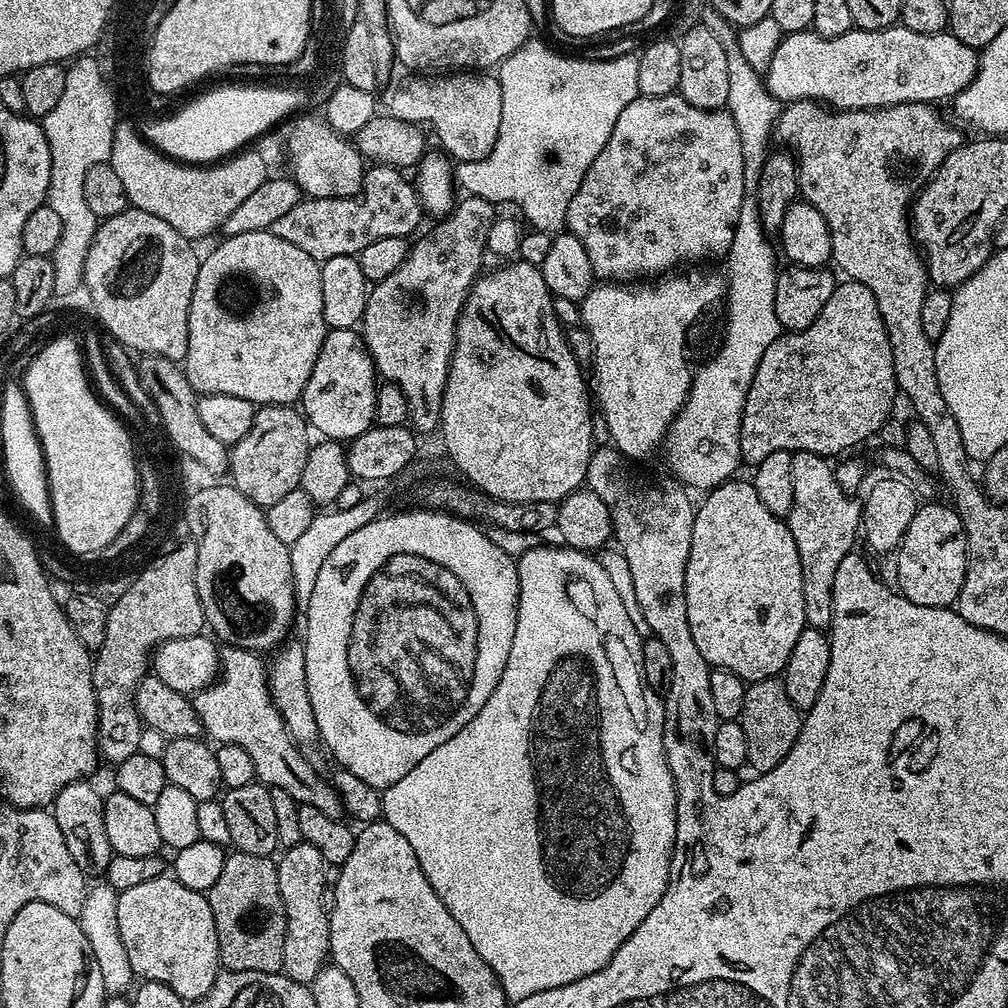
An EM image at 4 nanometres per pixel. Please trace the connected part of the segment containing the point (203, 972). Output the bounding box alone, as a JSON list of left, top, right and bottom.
[118,874,222,1002]

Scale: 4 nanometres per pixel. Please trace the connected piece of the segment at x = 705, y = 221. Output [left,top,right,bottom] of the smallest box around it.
[564,94,745,282]

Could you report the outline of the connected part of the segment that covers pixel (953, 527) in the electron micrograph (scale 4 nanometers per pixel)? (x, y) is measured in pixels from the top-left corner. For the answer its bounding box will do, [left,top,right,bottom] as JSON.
[896,502,968,608]

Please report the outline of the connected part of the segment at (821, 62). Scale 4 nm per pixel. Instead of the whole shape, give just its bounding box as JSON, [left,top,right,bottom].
[768,26,978,110]

